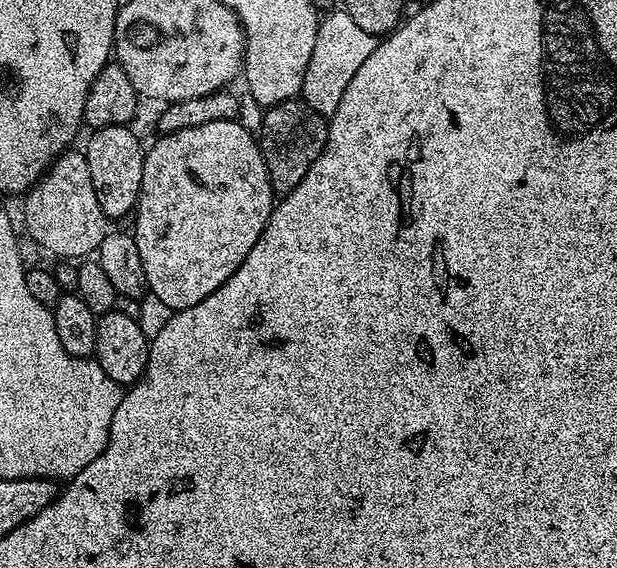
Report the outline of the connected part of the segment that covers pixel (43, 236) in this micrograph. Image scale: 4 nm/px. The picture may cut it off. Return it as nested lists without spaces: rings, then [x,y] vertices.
[[[66,150],[24,196],[23,221],[30,237],[59,259],[92,256],[109,232],[109,219],[99,207],[84,152]]]

